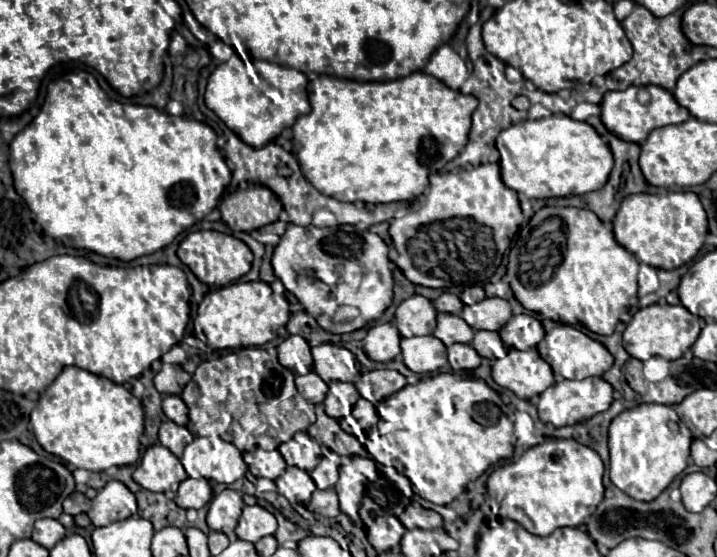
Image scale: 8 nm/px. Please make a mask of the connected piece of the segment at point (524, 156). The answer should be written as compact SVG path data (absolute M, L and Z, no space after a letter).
M564 114L512 124L498 134L495 146L500 155L497 164L502 182L508 188L528 196L519 194L526 221L544 207L545 200L529 198L564 198L570 194L600 190L612 170L612 152L600 134L588 122L578 122Z

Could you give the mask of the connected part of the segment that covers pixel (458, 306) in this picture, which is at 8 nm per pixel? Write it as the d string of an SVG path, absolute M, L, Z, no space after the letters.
M444 292L440 298L436 298L436 300L434 300L434 308L436 308L438 312L450 312L450 314L460 316L460 314L462 314L462 308L464 308L464 304L462 304L462 300L460 300L456 294Z

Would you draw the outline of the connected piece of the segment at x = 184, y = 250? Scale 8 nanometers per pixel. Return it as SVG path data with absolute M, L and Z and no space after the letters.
M208 230L208 232L190 232L178 246L178 258L182 264L186 264L194 276L208 284L208 286L228 286L232 282L236 282L240 276L244 276L250 266L252 266L252 252L250 248L230 236L230 234L220 234L220 232L214 232L214 230Z

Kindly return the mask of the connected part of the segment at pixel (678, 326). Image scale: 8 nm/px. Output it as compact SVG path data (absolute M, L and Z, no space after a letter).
M666 302L652 304L638 310L632 322L624 330L624 348L632 358L648 360L650 356L662 356L664 360L678 360L696 342L700 334L700 318L692 316L684 306L670 306Z

